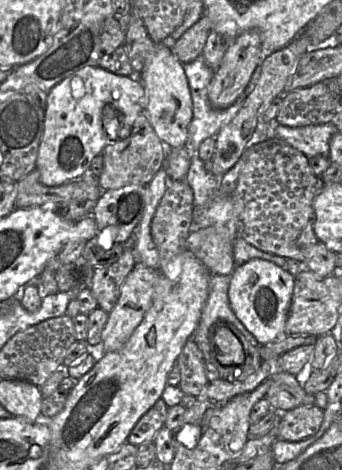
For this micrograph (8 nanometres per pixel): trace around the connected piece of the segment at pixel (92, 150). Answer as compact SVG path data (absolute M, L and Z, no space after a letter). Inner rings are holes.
M97 65L97 66L87 66L87 67L84 67L84 68L83 68L83 69L80 69L80 70L78 70L78 71L77 71L77 72L76 72L76 73L74 73L74 74L72 74L72 75L71 75L71 76L69 76L69 77L68 77L68 78L65 78L65 79L64 79L64 80L63 80L63 81L61 81L61 82L60 82L60 83L59 83L59 84L57 84L57 85L56 85L56 86L54 86L54 87L53 87L53 88L52 88L52 89L51 89L51 90L50 90L50 91L49 91L49 92L48 92L48 96L47 96L47 105L46 105L46 107L45 107L45 119L44 119L44 132L43 132L43 136L42 136L42 139L41 139L41 143L40 143L40 146L39 146L39 152L38 152L38 156L37 156L37 160L36 160L36 168L37 168L37 169L38 169L38 171L39 171L39 172L40 172L40 177L41 177L41 181L42 181L42 183L43 183L43 184L44 184L44 185L46 185L46 186L59 186L59 185L62 185L62 184L64 184L64 183L66 183L66 182L69 182L69 181L71 181L71 180L73 180L73 179L75 179L75 178L78 178L78 177L80 177L80 176L81 176L81 175L82 175L82 174L83 174L83 173L84 173L84 172L85 172L85 171L86 171L86 170L88 170L88 169L89 169L89 168L90 168L90 165L91 165L91 162L92 162L92 160L93 160L93 158L94 158L94 157L95 157L95 156L97 156L97 155L99 155L99 154L102 154L102 152L103 152L103 150L104 150L104 148L105 148L105 147L106 147L106 146L108 146L108 145L110 145L110 144L112 144L112 143L114 143L114 142L115 142L115 141L117 141L117 140L118 140L118 139L120 139L120 140L122 140L122 139L125 139L125 138L127 138L127 137L128 137L128 136L129 136L129 135L130 135L130 133L131 133L131 129L132 129L132 126L133 126L133 124L134 124L134 122L135 122L135 120L136 120L136 118L137 118L137 116L138 116L138 115L139 115L139 114L140 114L140 113L141 113L141 112L142 112L142 111L143 111L143 99L144 99L144 96L145 96L145 90L144 90L144 87L143 87L143 84L142 84L142 82L141 82L141 81L140 81L140 78L131 78L131 77L128 77L128 76L120 76L120 75L117 75L117 74L114 74L114 73L112 73L112 72L109 72L109 71L107 71L107 70L105 70L105 69L103 69L103 68L101 68L101 67L100 67L100 66L98 66L98 65ZM116 114L117 114L117 118L118 118L118 120L119 120L119 132L118 132L118 136L117 136L117 139L115 139L115 140L112 140L112 139L110 139L110 138L108 138L108 136L107 136L107 135L106 135L106 124L107 124L107 122L109 122L109 119L110 119L110 118L112 118L112 117L114 117L114 116L115 116L115 115L116 115Z

